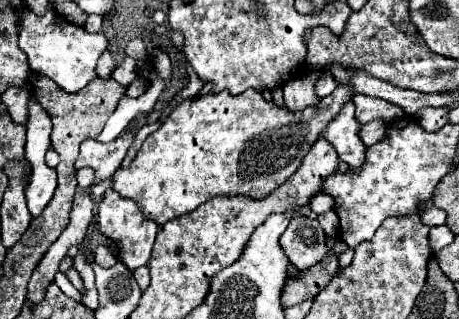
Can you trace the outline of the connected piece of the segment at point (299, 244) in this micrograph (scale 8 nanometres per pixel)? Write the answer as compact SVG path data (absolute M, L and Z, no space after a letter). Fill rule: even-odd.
M309 216L293 218L279 242L291 264L295 264L299 270L307 270L331 254L341 256L347 250L347 244L343 244L341 240L337 240L335 246L329 248L327 236L321 230L319 222Z

